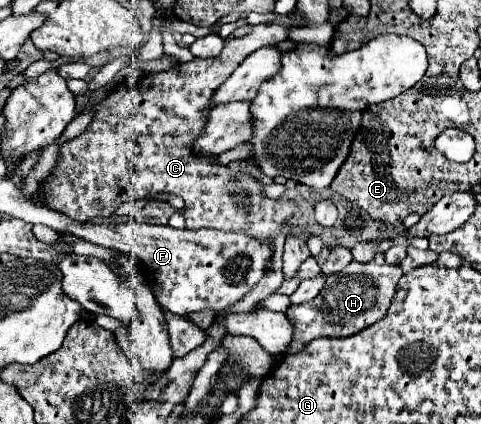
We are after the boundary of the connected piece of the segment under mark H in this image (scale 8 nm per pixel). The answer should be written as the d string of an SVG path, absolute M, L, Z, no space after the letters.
M359 264L355 272L341 272L335 276L327 276L327 284L315 300L299 306L289 306L287 316L293 322L295 336L285 354L289 352L295 354L317 336L353 336L361 328L381 320L387 314L389 302L401 276L403 272L399 266L387 266L387 264L383 268L377 268L377 264L367 266Z

